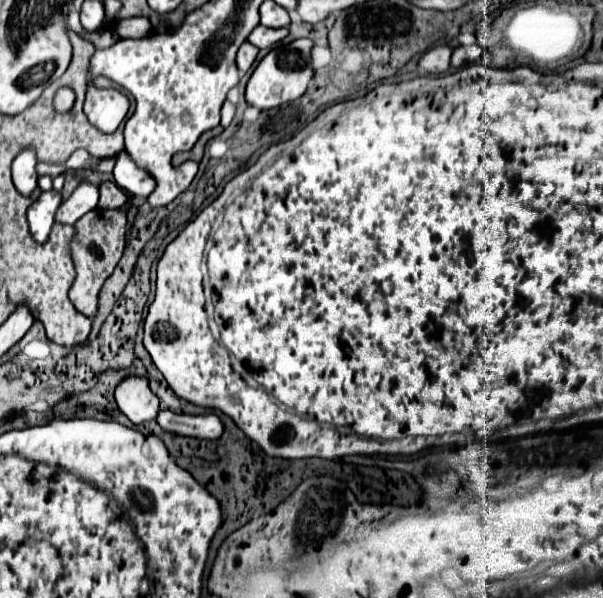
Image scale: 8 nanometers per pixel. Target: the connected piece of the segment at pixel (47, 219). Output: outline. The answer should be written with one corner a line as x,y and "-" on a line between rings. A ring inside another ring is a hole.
51,190
51,192
41,192
37,196
37,202
33,202
33,206
29,206
27,222
29,222
29,228
37,242
47,240
51,226
55,222
53,216
55,216
55,210
59,208
59,204
61,204
61,194

